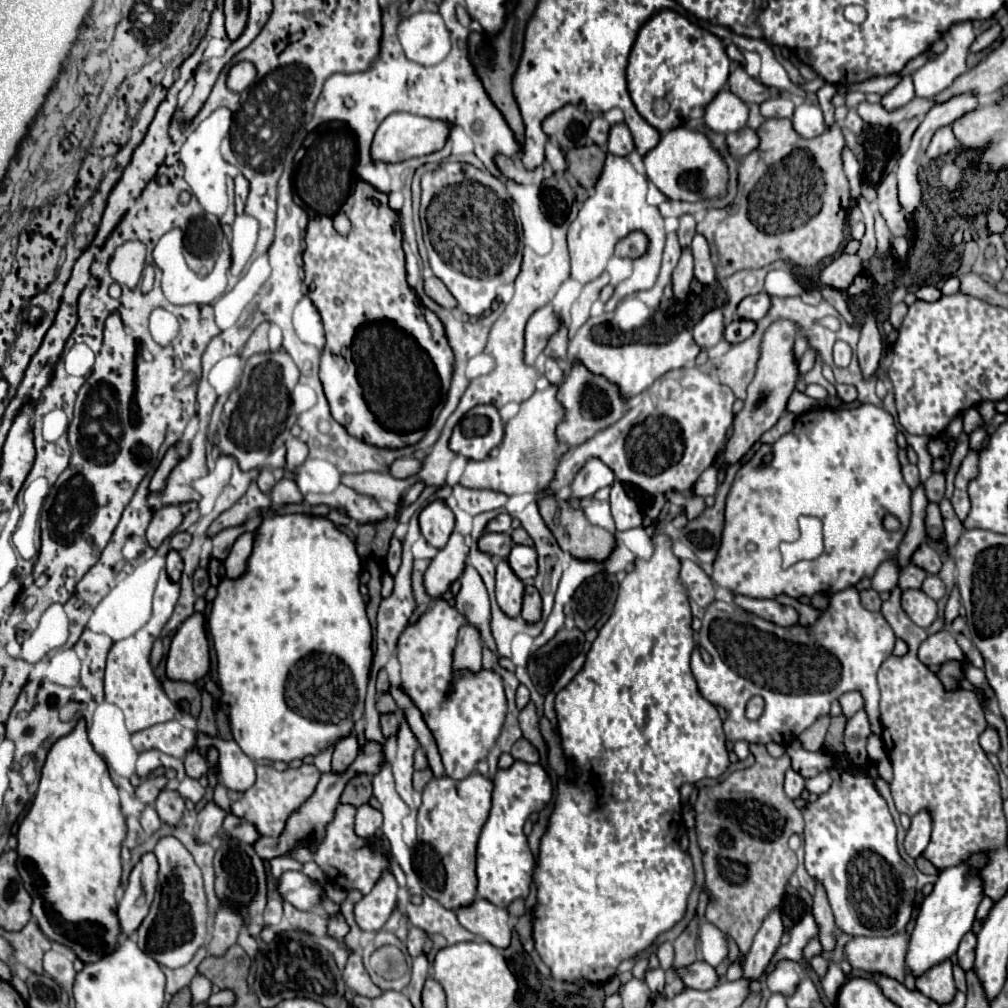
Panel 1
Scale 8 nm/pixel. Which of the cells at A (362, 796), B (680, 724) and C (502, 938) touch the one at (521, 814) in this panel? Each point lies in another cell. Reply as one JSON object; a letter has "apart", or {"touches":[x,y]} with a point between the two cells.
{"A":"apart","B":{"touches":[533,871]},"C":{"touches":[491,902]}}

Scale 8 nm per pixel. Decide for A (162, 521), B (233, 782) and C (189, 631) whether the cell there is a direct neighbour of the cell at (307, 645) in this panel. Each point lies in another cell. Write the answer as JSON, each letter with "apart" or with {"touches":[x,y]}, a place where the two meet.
{"A":"apart","B":{"touches":[244,751]},"C":{"touches":[206,629]}}

